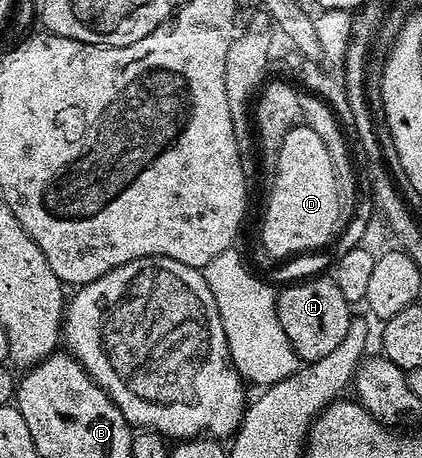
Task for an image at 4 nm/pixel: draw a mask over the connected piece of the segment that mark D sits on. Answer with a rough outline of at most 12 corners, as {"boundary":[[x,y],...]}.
{"boundary":[[292,128],[272,168],[263,249],[317,252],[340,220],[332,158]]}

